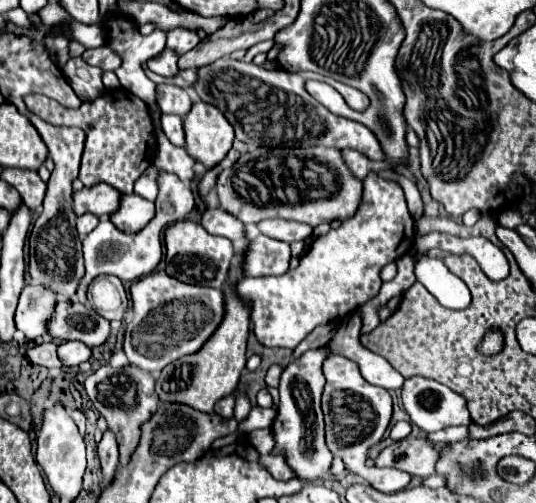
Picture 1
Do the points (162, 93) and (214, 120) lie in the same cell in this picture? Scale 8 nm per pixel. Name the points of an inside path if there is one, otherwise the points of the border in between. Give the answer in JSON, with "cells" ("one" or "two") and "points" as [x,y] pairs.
{"cells":"two","points":[[183,118],[190,112],[190,109],[192,109],[192,105],[195,100]]}

